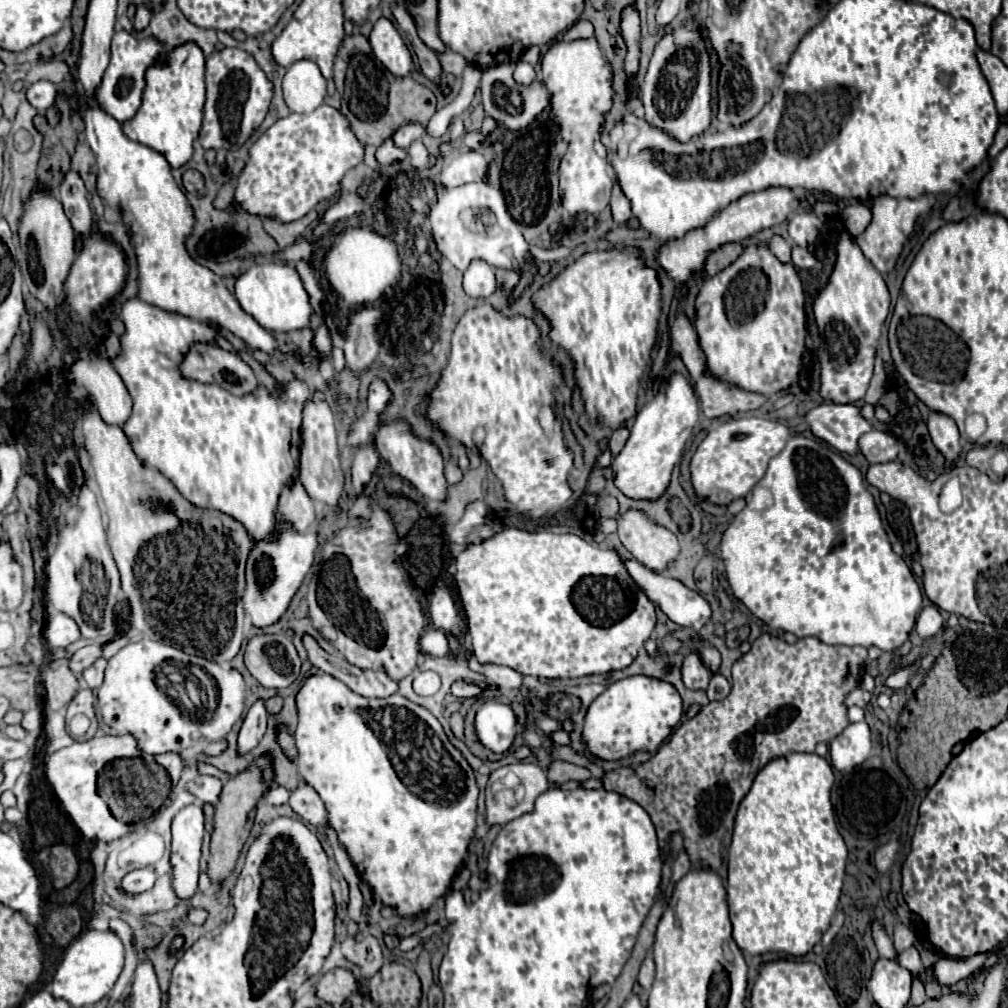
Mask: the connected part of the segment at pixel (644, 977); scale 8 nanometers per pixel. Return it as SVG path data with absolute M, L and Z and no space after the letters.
M648 954L640 966L640 972L638 972L638 982L644 990L648 990L652 986L652 980L654 980L654 960L652 960L652 954Z

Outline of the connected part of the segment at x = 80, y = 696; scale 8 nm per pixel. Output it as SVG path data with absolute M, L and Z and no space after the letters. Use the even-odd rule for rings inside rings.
M82 688L82 690L76 694L76 698L68 704L66 718L70 720L70 718L76 716L76 714L86 714L86 716L90 718L90 722L92 722L88 734L90 734L90 736L96 734L96 730L98 730L98 720L96 720L96 714L94 714L94 696L92 696L92 690L90 690L90 688Z

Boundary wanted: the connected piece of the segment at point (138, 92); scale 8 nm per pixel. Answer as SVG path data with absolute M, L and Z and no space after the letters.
M120 30L112 38L112 58L110 58L110 68L102 80L102 86L98 88L96 100L98 104L114 116L118 122L130 120L136 110L140 108L140 98L146 86L146 70L150 66L166 66L168 62L168 48L156 40L154 36L146 38L136 38L134 34Z

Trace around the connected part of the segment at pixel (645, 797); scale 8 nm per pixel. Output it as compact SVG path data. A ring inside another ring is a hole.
M762 634L762 636L752 644L752 650L750 650L748 654L744 654L744 656L732 666L732 692L730 692L724 700L720 700L720 702L710 702L708 706L704 706L704 708L700 710L700 714L698 714L696 718L686 720L680 728L676 728L676 732L670 736L670 740L668 740L666 744L660 746L658 754L656 754L652 760L648 760L648 762L644 762L644 764L640 764L640 766L636 766L636 768L628 766L628 768L618 768L618 770L608 772L608 774L604 776L604 788L606 788L606 790L612 790L612 792L618 792L618 794L622 794L622 796L628 796L628 798L632 798L634 802L638 802L638 804L652 816L652 820L660 824L660 830L662 830L662 832L682 832L682 834L684 834L684 848L686 848L686 852L688 852L688 856L690 856L690 860L692 860L694 866L708 866L708 868L718 870L720 864L722 864L722 856L724 856L724 852L726 852L726 848L730 846L730 840L732 840L736 810L738 810L740 802L744 800L744 796L748 794L748 790L750 790L752 780L756 778L756 774L758 774L768 762L772 762L772 760L776 760L776 758L782 758L782 756L786 756L788 752L814 752L816 744L820 744L820 742L824 742L824 744L832 742L832 740L848 726L846 696L848 696L848 694L858 686L858 682L860 682L860 676L854 676L852 670L850 670L850 666L864 666L864 664L866 664L866 648L860 648L860 646L828 646L828 644L824 644L824 642L818 640L818 638L802 638L802 640L798 640L796 644L788 644L788 642L784 642L784 640L780 640L780 638L774 638L774 636L770 636L770 634ZM728 764L734 766L734 776L726 776L726 774L724 774L724 768L726 768Z

